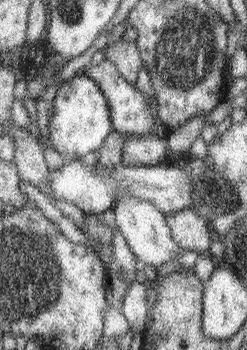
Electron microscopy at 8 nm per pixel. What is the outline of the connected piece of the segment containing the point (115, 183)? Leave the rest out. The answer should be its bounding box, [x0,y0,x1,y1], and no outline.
[50,160,196,216]

